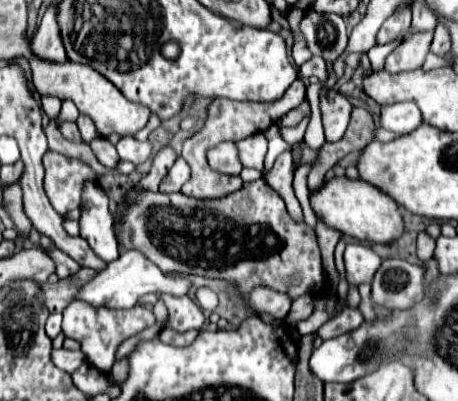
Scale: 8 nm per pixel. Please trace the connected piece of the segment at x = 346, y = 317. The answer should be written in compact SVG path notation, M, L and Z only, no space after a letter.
M345 307L335 319L327 321L323 327L319 327L317 335L325 341L325 339L333 339L333 337L339 337L343 333L351 333L353 329L357 329L359 325L363 323L363 315L359 309L351 309L351 307Z

